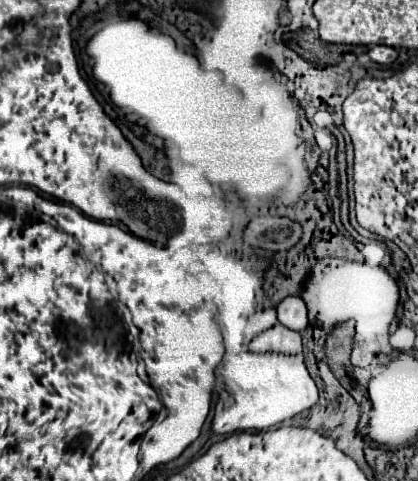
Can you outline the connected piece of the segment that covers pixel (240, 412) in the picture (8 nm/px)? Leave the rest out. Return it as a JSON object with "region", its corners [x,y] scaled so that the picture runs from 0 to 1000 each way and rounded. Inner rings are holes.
{"region":[[[584,730],[565,742],[541,746],[531,759],[531,805],[522,813],[517,863],[507,896],[545,904],[555,896],[641,892],[656,888],[727,850],[742,850],[761,834],[761,805],[727,763],[727,738],[679,734],[603,734]],[[641,755],[641,775],[636,775]]]}

